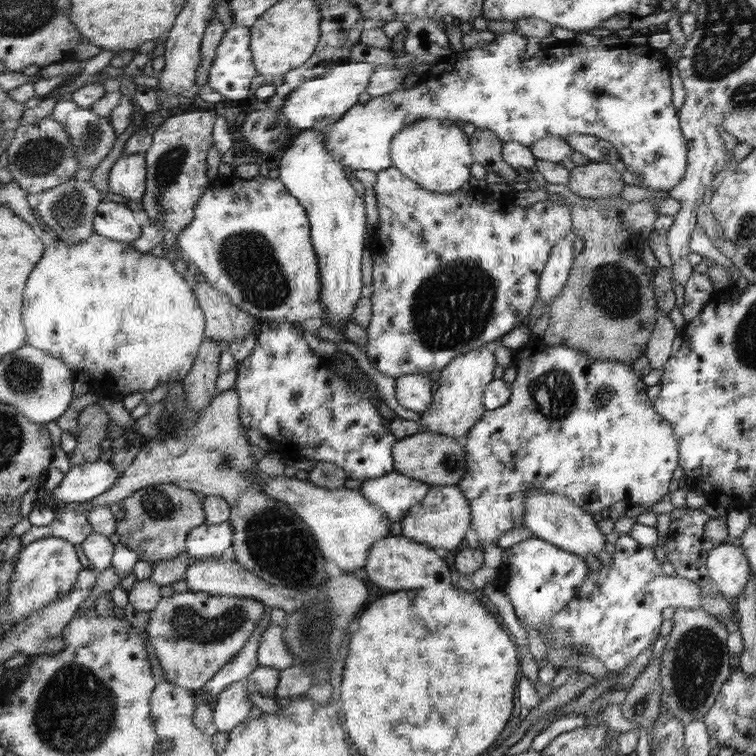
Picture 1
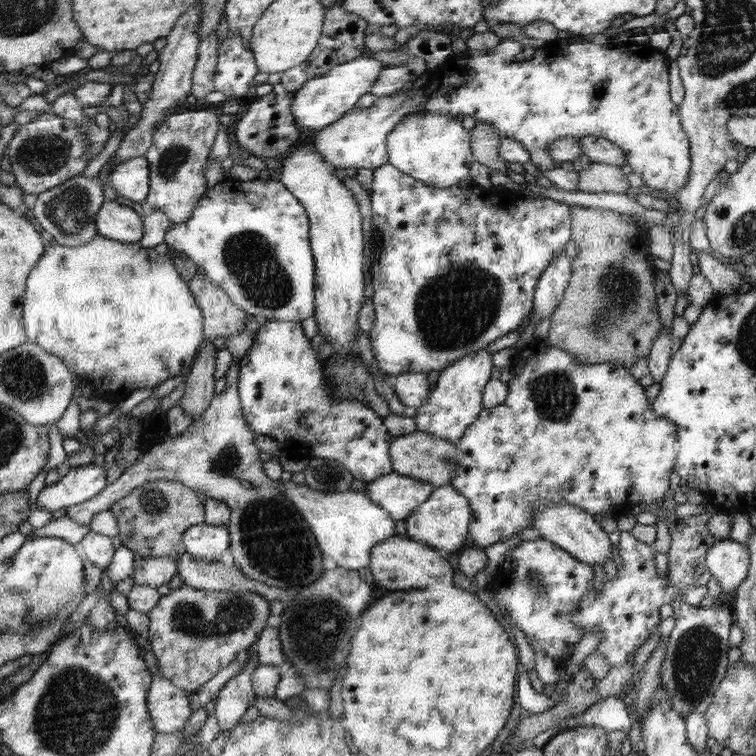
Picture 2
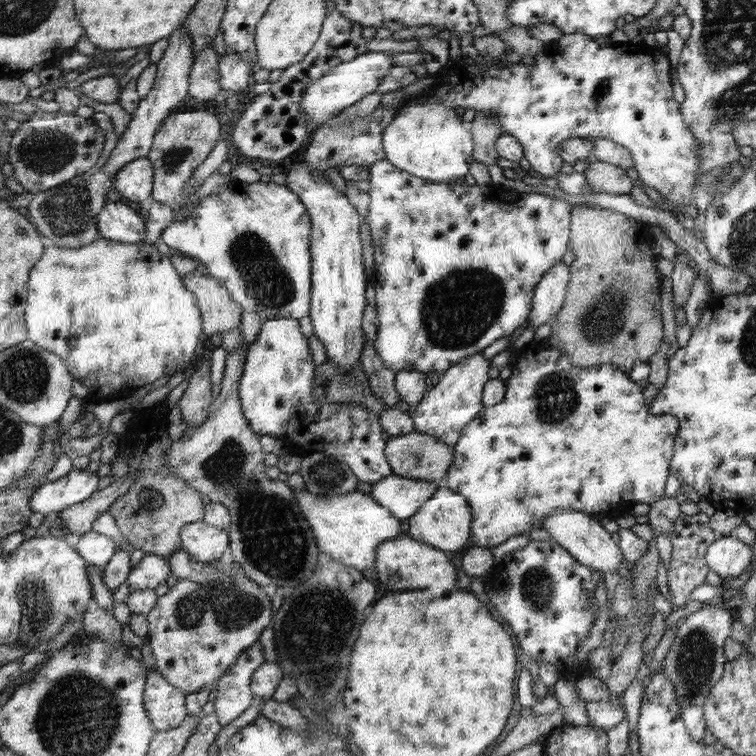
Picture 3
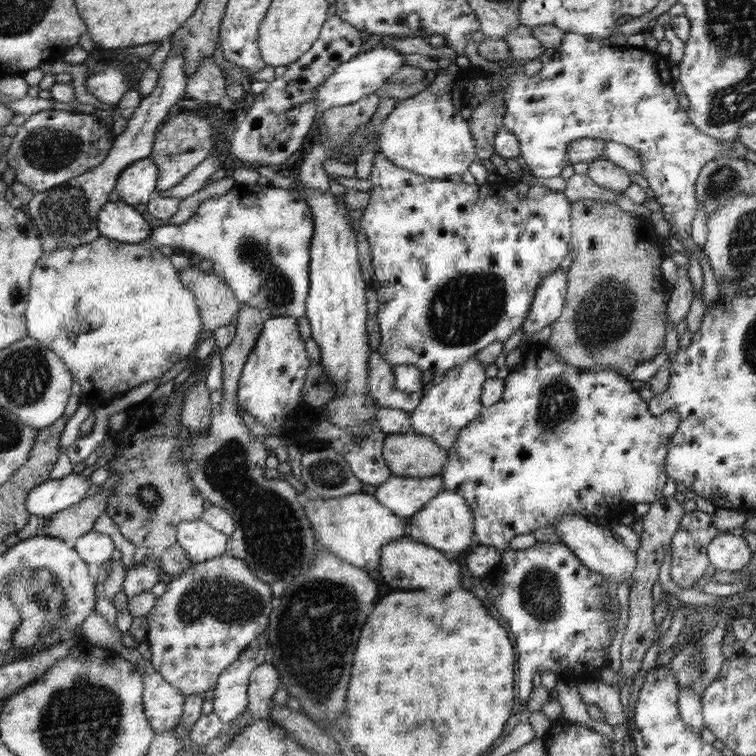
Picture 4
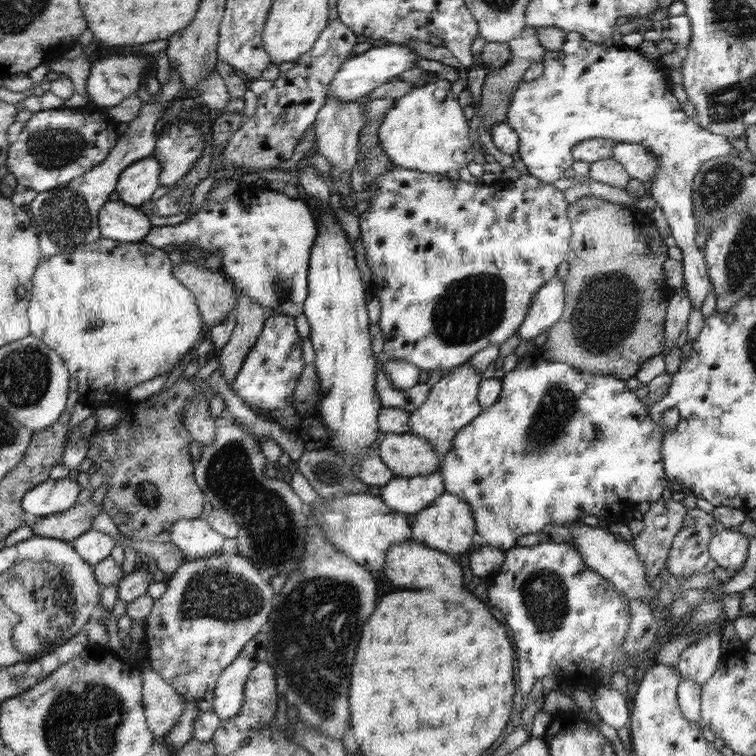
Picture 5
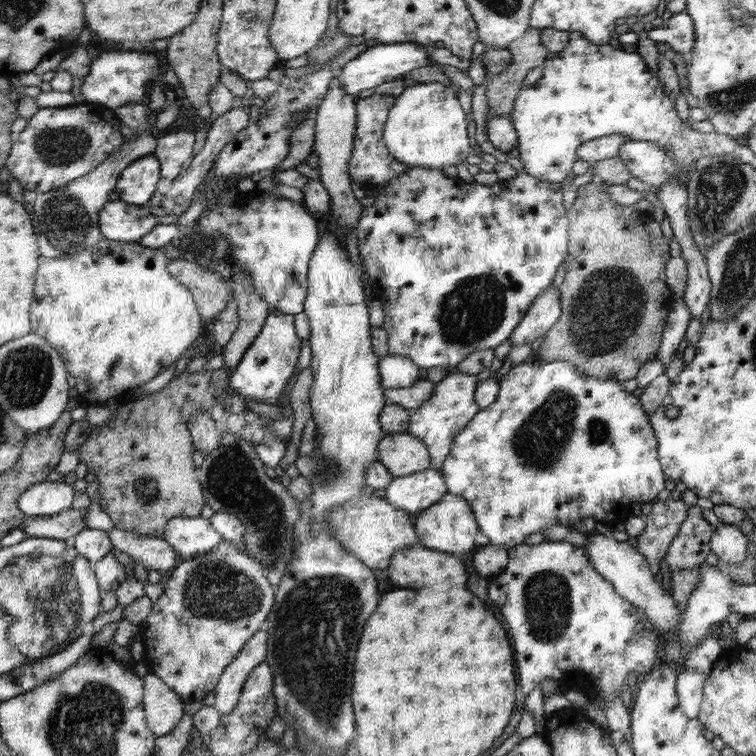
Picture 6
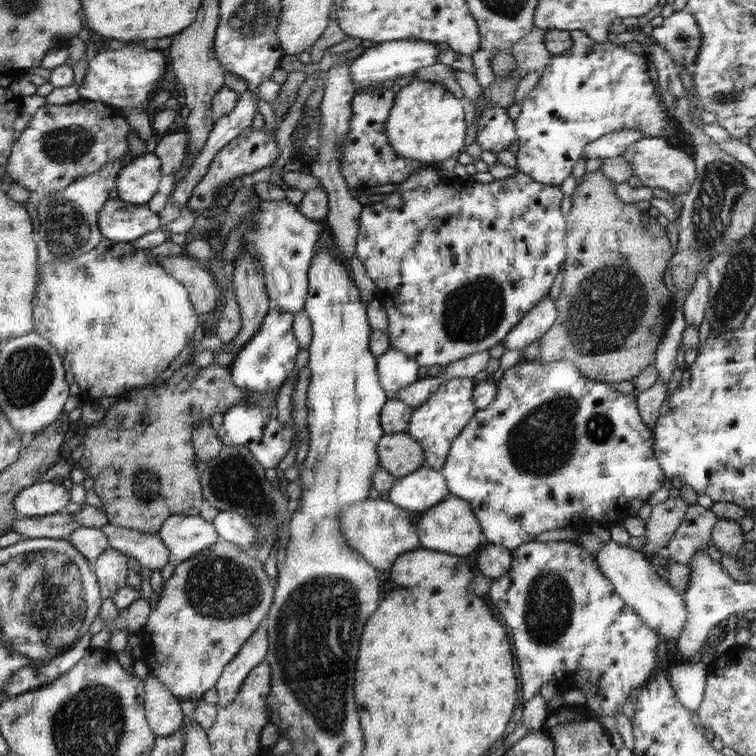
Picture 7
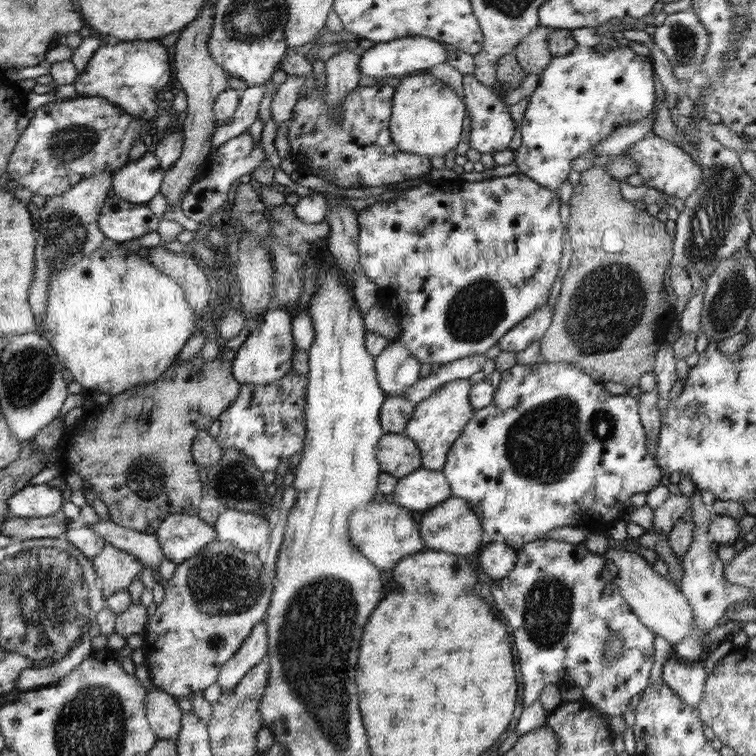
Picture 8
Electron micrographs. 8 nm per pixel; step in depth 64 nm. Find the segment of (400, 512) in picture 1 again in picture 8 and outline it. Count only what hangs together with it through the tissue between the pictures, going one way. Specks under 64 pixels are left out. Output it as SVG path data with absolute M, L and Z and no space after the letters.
M422 468L398 479L393 493L398 506L414 510L432 509L452 497L452 486L442 471Z

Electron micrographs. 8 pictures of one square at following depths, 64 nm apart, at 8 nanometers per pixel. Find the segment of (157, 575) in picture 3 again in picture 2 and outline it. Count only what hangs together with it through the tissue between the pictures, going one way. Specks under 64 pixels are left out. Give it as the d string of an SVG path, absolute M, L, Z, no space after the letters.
M146 558L144 564L133 572L132 580L135 585L158 588L169 584L176 574L179 574L178 558Z

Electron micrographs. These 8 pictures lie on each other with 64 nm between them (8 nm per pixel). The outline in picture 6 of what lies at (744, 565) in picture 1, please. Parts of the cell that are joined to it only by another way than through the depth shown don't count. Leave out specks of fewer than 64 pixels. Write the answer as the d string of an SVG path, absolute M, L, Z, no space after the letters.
M722 523L712 535L710 549L718 560L728 565L740 566L748 556L747 546L750 544L747 535L733 524Z

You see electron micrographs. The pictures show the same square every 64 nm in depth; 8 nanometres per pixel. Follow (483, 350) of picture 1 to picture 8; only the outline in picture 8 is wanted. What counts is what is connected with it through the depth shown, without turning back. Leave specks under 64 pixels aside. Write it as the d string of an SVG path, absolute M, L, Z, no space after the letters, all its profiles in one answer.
M456 379L441 385L432 396L415 404L414 412L405 426L404 434L414 439L419 445L424 468L435 471L445 468L450 447L475 414L475 407L471 405L470 397L472 388L474 387L469 379Z

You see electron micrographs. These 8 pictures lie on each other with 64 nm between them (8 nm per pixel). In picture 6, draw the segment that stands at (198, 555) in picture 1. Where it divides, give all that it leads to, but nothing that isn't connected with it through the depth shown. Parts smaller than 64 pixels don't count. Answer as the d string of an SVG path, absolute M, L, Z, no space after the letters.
M201 516L171 518L163 536L163 540L176 551L180 562L206 554L224 542L223 535L212 522Z

